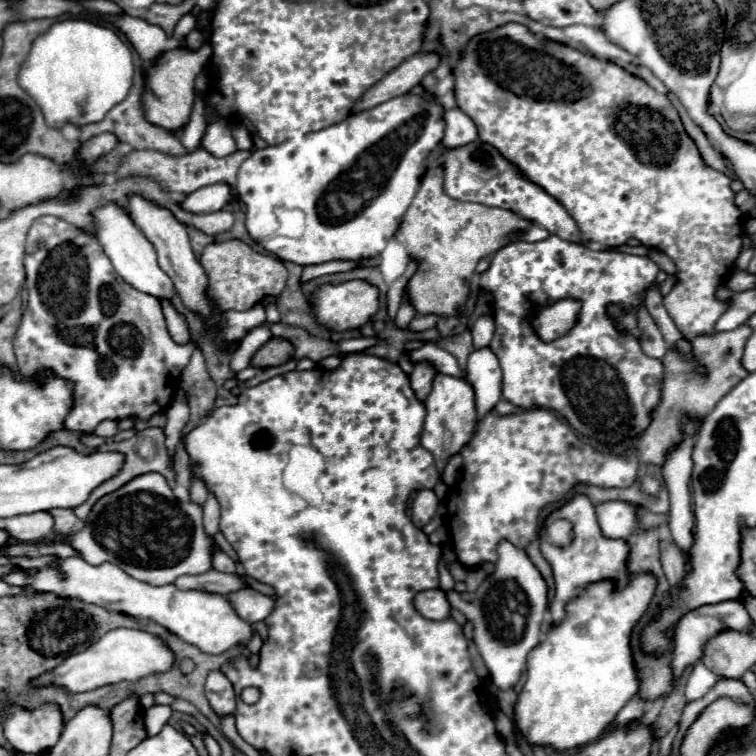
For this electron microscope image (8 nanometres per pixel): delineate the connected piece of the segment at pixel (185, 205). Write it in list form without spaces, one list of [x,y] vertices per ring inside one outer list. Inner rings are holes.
[[[212,184],[212,186],[204,186],[204,188],[188,194],[180,202],[180,206],[186,212],[192,212],[192,206],[196,206],[194,214],[208,214],[208,212],[222,210],[226,206],[226,202],[228,202],[228,186]]]

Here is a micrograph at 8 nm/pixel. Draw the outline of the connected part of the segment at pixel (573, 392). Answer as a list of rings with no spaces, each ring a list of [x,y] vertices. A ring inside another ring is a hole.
[[[550,236],[542,242],[512,242],[500,248],[490,268],[480,274],[480,286],[494,294],[496,310],[494,322],[496,332],[490,342],[490,350],[500,360],[502,368],[502,396],[520,408],[548,408],[562,414],[574,430],[580,434],[600,440],[604,444],[614,446],[624,438],[638,436],[650,424],[650,414],[660,400],[660,386],[664,376],[664,366],[660,360],[646,356],[640,348],[640,342],[630,336],[622,336],[606,316],[608,304],[624,304],[638,306],[642,302],[642,294],[648,286],[656,282],[656,274],[660,266],[648,256],[632,256],[616,250],[590,250],[588,246],[572,244],[560,240],[558,236]],[[560,298],[578,298],[582,300],[582,310],[576,326],[562,338],[554,342],[540,342],[532,328],[526,324],[526,314],[530,302],[554,302]]]

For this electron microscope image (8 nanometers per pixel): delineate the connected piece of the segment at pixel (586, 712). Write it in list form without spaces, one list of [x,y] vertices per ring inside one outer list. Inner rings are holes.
[[[640,574],[640,576],[632,578],[630,582],[624,582],[624,590],[616,588],[616,584],[614,584],[612,580],[604,580],[604,582],[590,584],[578,598],[574,598],[574,600],[566,606],[566,618],[562,620],[562,624],[558,624],[556,628],[552,628],[552,630],[548,632],[548,638],[528,654],[528,678],[526,678],[526,684],[522,686],[522,692],[520,692],[518,698],[516,698],[516,704],[514,704],[514,726],[516,726],[516,730],[528,740],[528,744],[532,744],[532,746],[542,746],[542,748],[552,748],[552,750],[570,750],[570,748],[584,746],[584,744],[596,740],[596,738],[602,734],[602,730],[614,720],[614,716],[618,714],[618,710],[620,710],[630,698],[636,696],[636,692],[638,692],[638,680],[636,680],[634,662],[632,662],[630,634],[632,634],[632,628],[636,626],[636,622],[640,620],[640,616],[644,614],[644,610],[648,608],[650,600],[652,600],[652,594],[654,594],[654,586],[656,586],[656,578],[654,578],[654,576],[648,576],[648,574]]]

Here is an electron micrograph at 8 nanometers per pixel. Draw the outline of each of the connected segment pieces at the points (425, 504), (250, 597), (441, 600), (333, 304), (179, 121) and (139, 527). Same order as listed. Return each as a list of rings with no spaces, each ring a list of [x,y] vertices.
[[[422,490],[412,502],[412,522],[416,528],[424,528],[438,510],[438,498],[432,490]]]
[[[252,588],[234,592],[234,594],[228,596],[228,600],[232,602],[238,616],[244,618],[250,624],[266,620],[268,614],[272,614],[272,610],[274,610],[274,600],[266,594],[260,594],[256,590],[252,590]]]
[[[440,588],[424,590],[416,594],[414,606],[428,620],[444,620],[450,616],[450,604],[446,600],[446,594]]]
[[[360,280],[320,288],[312,308],[318,322],[334,332],[360,328],[376,310],[378,290]]]
[[[204,44],[198,52],[178,48],[178,50],[170,50],[162,54],[158,62],[150,64],[150,70],[146,74],[144,98],[142,98],[142,108],[144,108],[144,116],[148,122],[168,132],[176,132],[176,130],[182,132],[188,126],[190,114],[194,108],[194,98],[196,98],[194,80],[200,74],[200,70],[208,64],[210,54],[212,54],[210,44]]]
[[[150,472],[134,478],[120,490],[100,498],[86,526],[74,536],[64,536],[88,564],[112,562],[128,576],[164,586],[182,574],[204,574],[212,568],[214,542],[204,534],[202,508],[194,502],[180,502],[162,474]]]

